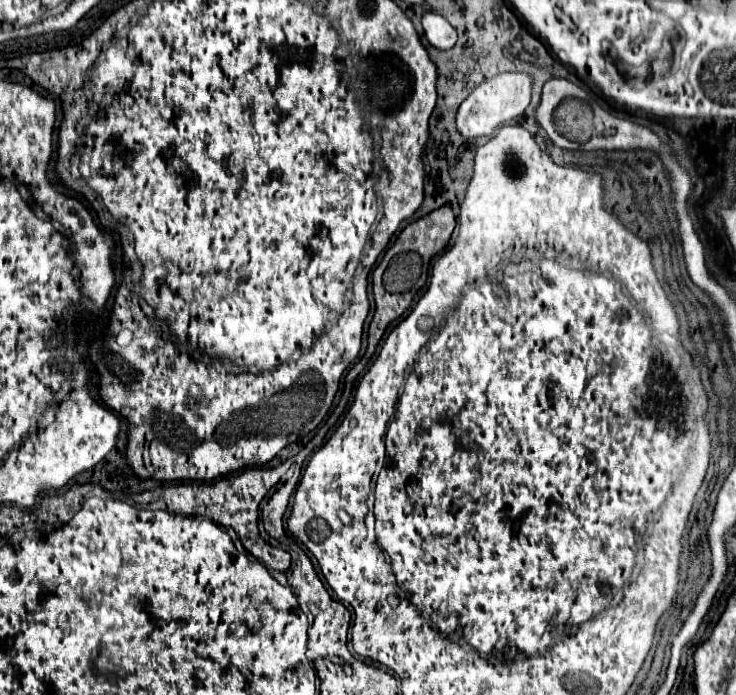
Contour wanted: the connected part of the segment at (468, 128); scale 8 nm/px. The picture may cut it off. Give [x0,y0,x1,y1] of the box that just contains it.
[455,73,531,139]

